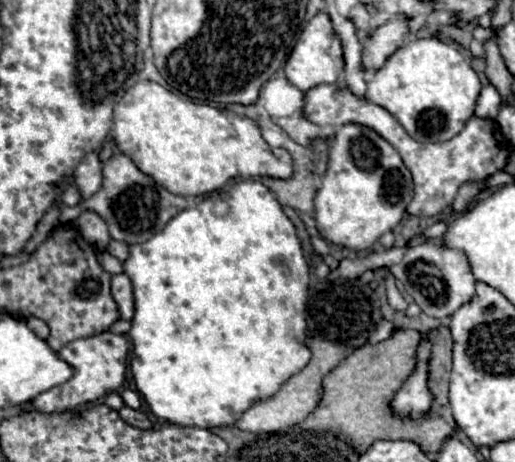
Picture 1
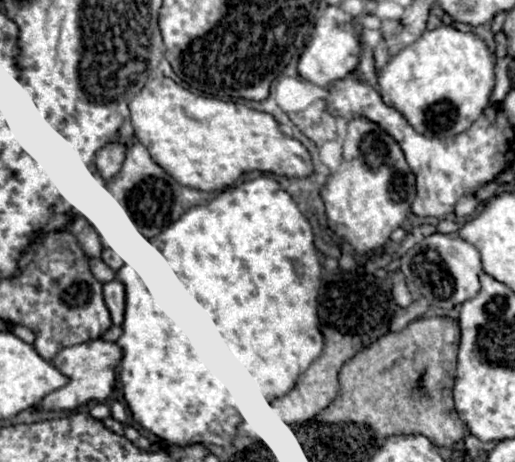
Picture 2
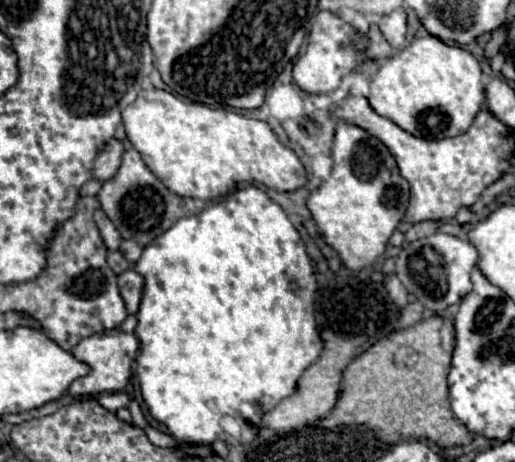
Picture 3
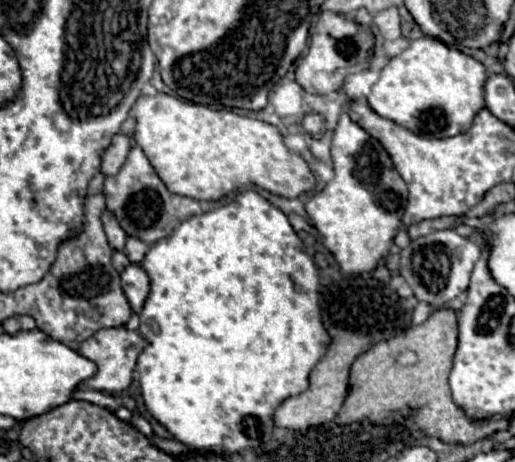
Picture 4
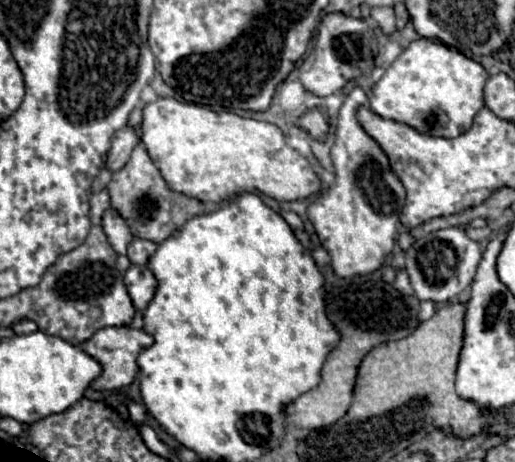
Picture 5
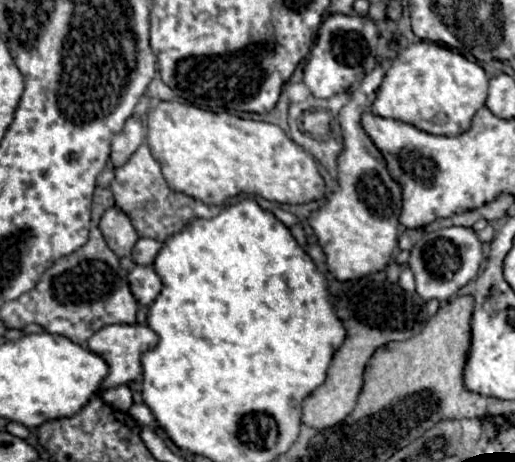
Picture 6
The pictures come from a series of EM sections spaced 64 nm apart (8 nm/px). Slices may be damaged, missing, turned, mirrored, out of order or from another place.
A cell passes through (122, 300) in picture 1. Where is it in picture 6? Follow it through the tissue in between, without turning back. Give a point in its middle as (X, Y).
(145, 283)

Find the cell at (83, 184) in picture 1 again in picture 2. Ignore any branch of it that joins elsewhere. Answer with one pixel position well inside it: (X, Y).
(109, 160)

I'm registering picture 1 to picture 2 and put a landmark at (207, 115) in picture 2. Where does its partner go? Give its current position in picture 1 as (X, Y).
(197, 122)

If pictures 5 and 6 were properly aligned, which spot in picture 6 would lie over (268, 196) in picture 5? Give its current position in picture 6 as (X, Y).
(268, 196)

